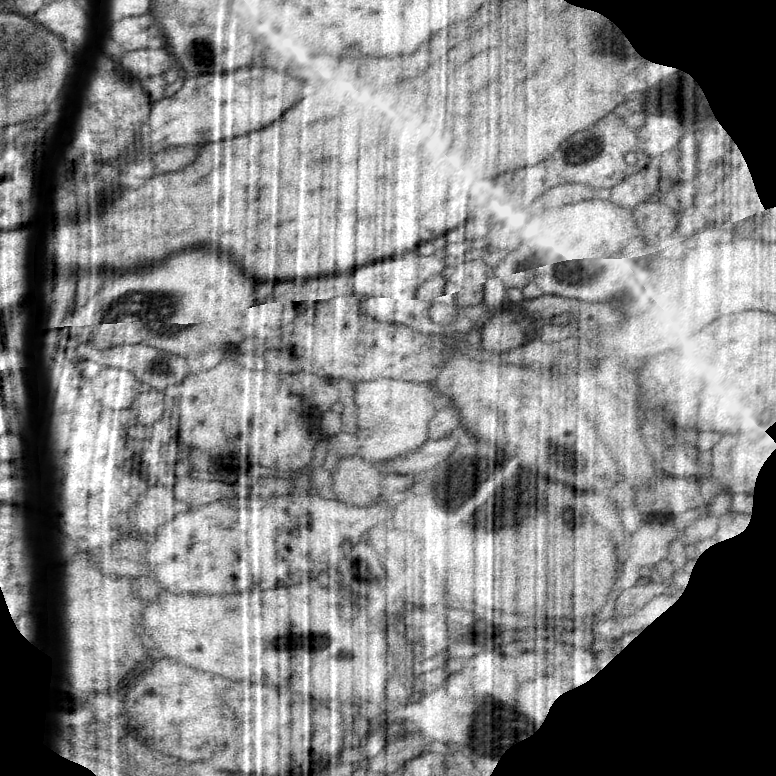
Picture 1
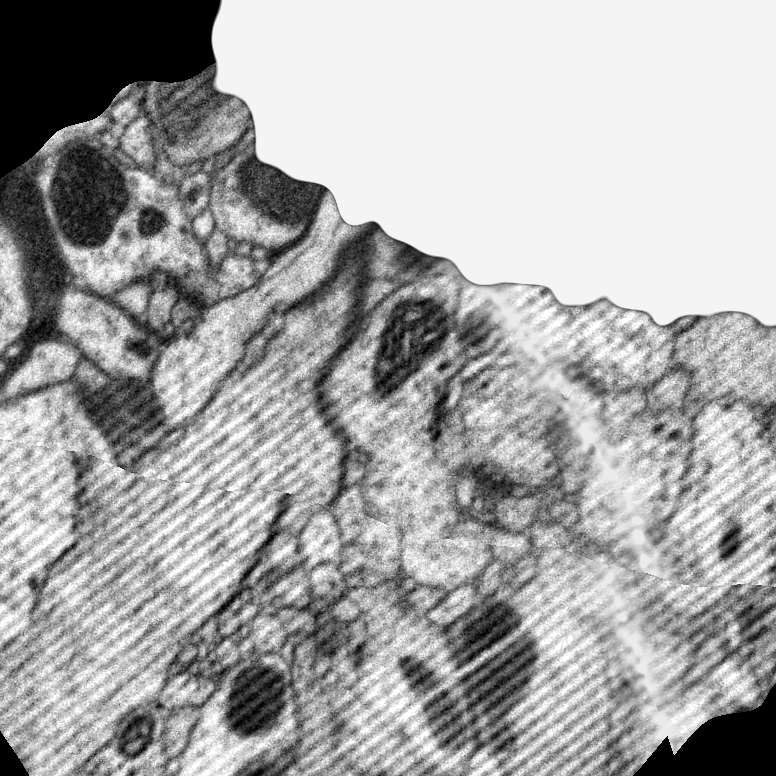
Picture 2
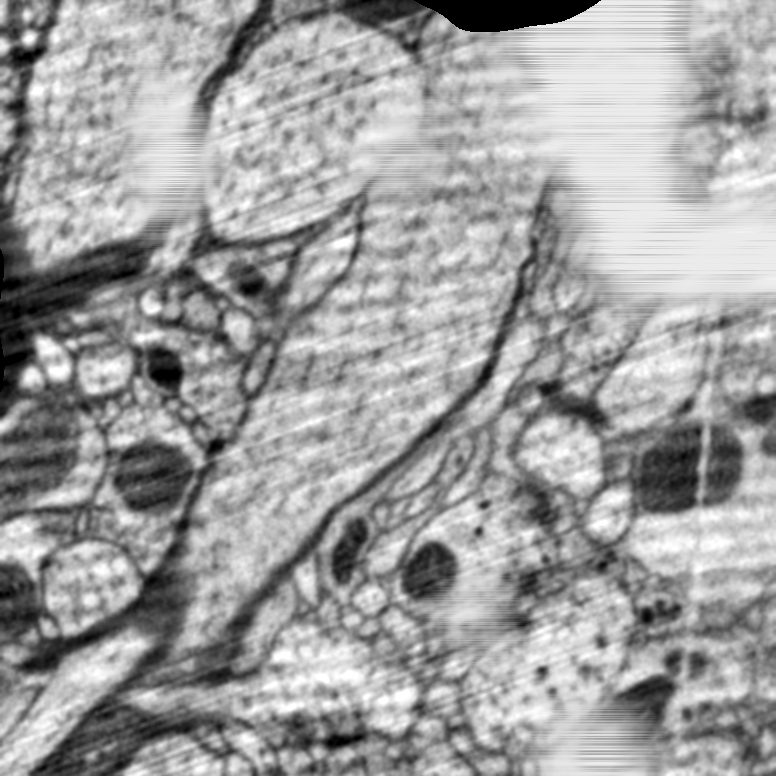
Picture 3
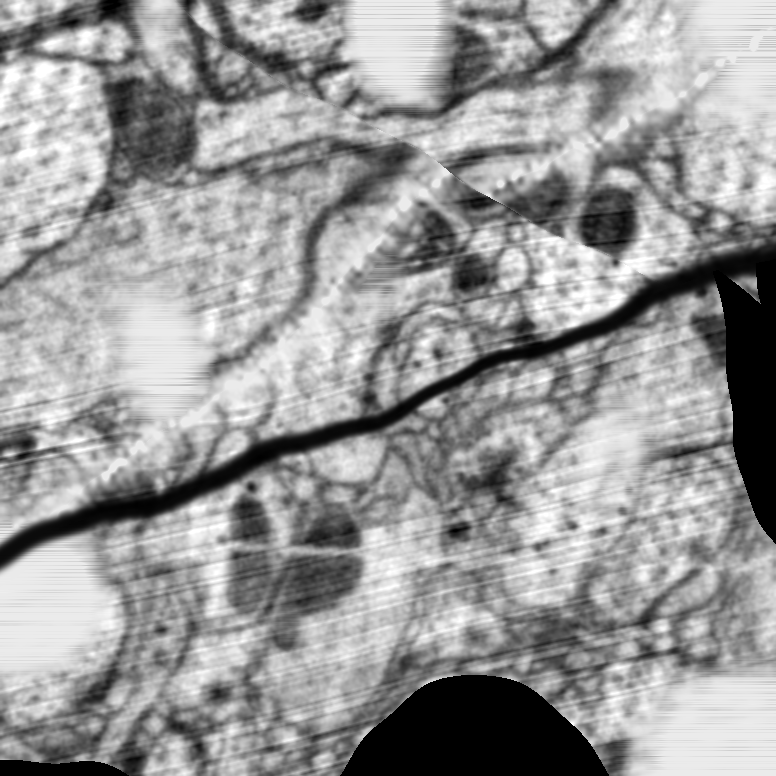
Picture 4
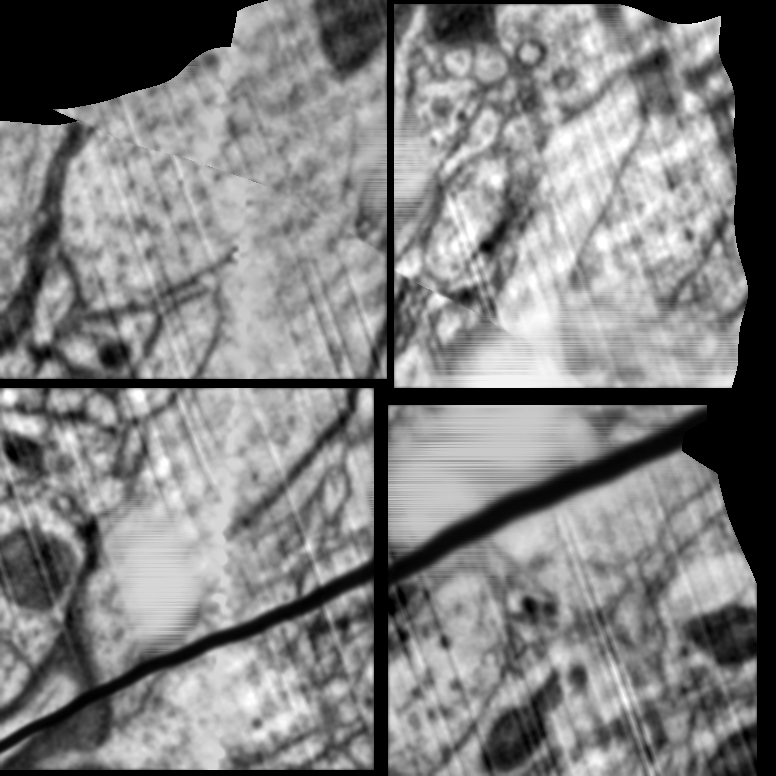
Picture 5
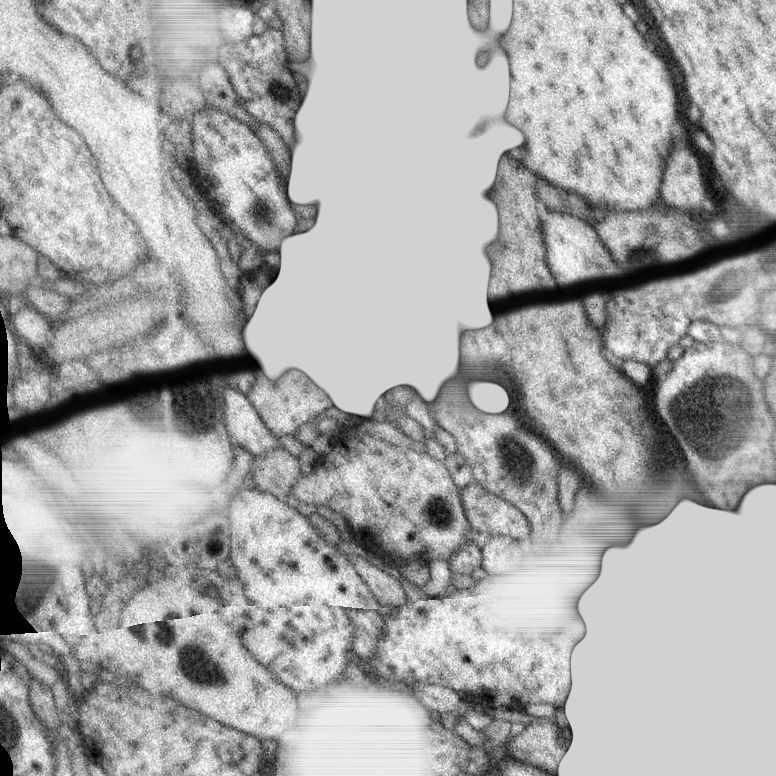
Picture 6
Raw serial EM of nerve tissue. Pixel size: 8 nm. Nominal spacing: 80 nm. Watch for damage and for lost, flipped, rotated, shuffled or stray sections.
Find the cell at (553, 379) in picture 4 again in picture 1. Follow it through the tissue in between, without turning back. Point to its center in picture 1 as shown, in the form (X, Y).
(158, 506)

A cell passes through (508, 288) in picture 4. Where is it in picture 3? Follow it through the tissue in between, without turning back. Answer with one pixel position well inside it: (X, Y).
(371, 598)

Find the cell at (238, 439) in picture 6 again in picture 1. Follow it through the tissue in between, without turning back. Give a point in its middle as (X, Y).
(430, 456)

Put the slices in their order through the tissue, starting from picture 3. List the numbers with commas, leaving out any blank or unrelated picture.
3, 5, 6, 1, 2, 4

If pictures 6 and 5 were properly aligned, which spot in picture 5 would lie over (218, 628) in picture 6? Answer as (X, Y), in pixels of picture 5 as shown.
(495, 699)

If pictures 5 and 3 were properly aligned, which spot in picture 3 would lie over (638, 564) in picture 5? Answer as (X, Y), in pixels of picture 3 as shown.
(772, 571)

